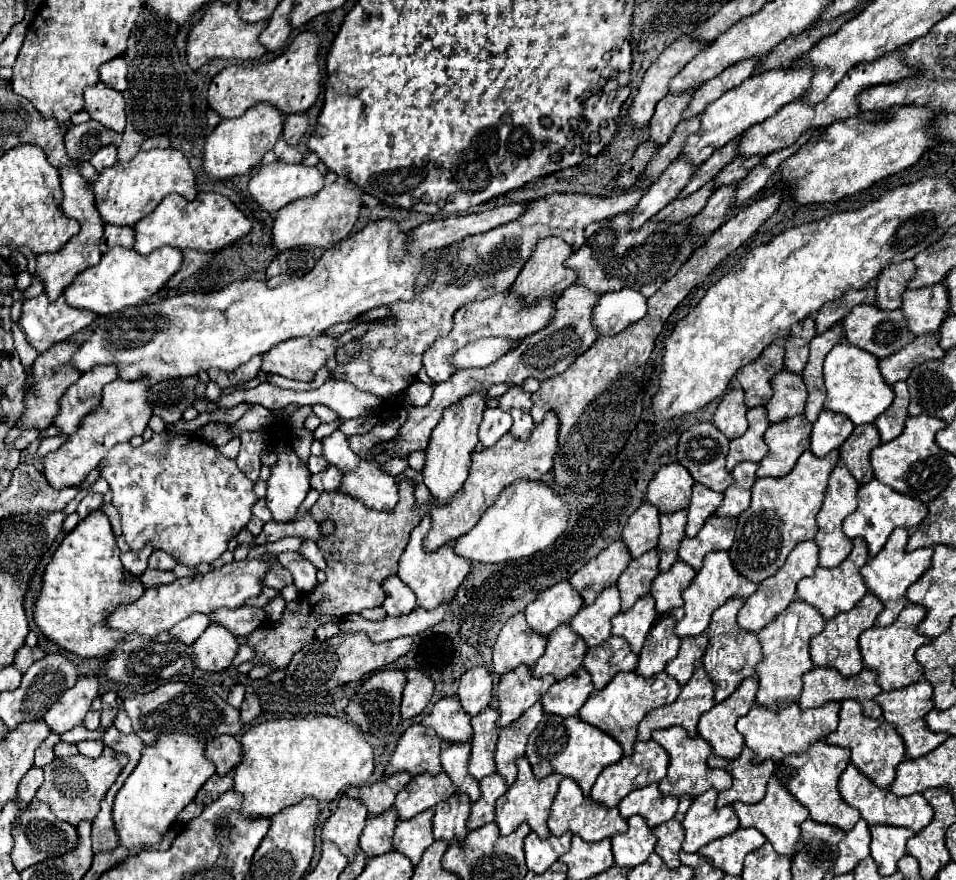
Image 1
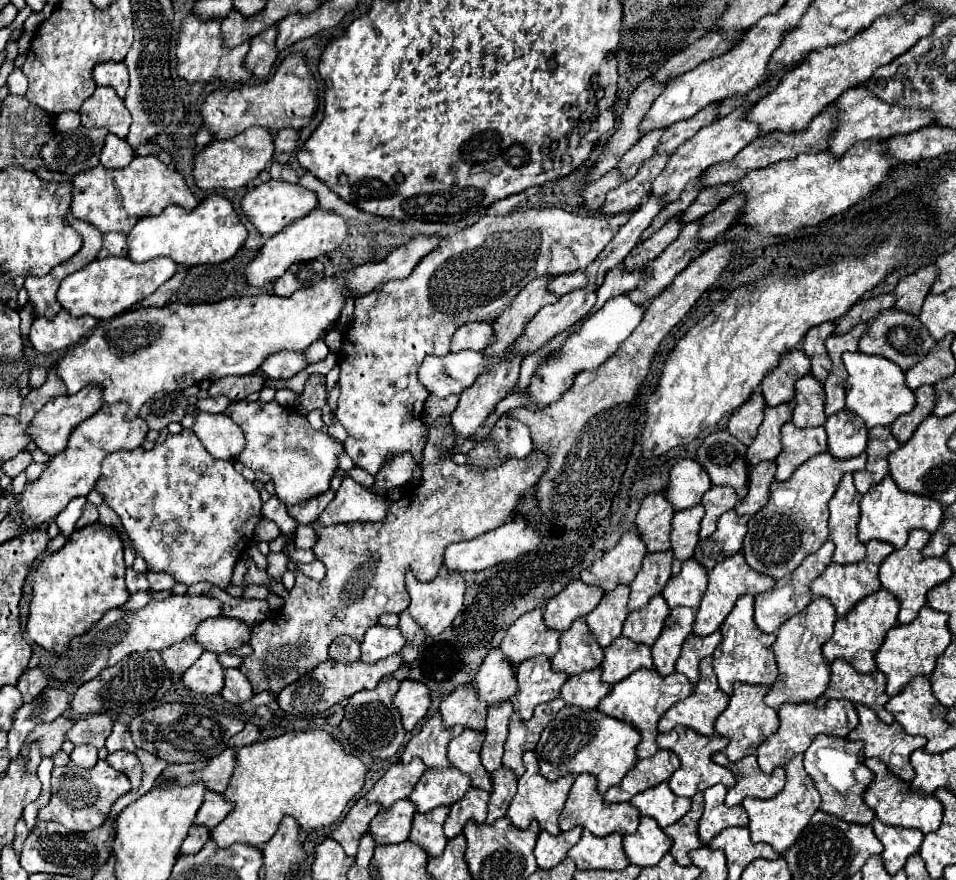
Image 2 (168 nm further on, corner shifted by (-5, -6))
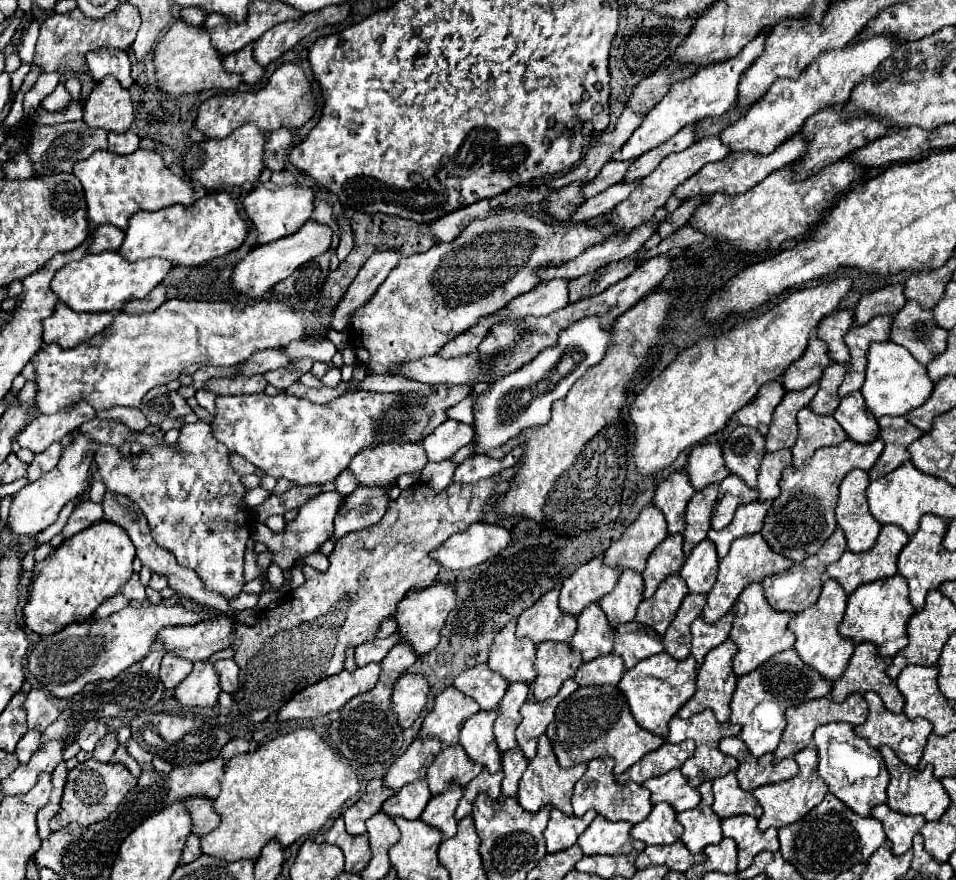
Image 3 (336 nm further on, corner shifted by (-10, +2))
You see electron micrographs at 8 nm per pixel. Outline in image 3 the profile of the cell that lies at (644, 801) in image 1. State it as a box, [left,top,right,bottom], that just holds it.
[642,770,700,812]

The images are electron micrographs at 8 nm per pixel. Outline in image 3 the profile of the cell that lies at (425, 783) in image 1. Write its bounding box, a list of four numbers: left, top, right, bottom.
[426,744,482,794]

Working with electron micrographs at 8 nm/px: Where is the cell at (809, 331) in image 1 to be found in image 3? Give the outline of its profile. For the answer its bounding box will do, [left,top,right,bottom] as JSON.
[816,310,854,362]

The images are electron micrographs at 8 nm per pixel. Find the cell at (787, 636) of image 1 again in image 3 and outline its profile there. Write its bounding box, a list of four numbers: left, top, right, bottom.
[788,580,856,680]

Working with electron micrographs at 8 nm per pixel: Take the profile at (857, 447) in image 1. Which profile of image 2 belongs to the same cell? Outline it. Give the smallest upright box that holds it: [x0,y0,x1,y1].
[853,426,899,494]

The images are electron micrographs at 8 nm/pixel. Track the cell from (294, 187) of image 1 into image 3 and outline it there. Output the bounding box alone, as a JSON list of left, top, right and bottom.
[242,182,314,244]

